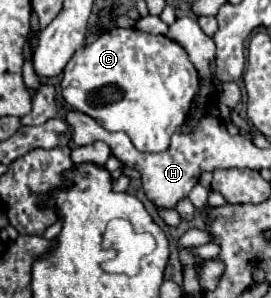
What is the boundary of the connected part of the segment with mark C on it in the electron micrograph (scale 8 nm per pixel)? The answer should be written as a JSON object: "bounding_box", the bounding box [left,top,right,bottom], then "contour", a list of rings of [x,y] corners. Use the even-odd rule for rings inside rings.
{"bounding_box":[62,26,200,152],"contour":[[[110,26],[96,42],[76,50],[62,76],[62,96],[74,110],[92,116],[110,132],[126,132],[142,152],[168,148],[200,84],[194,64],[178,42],[120,26]]]}

